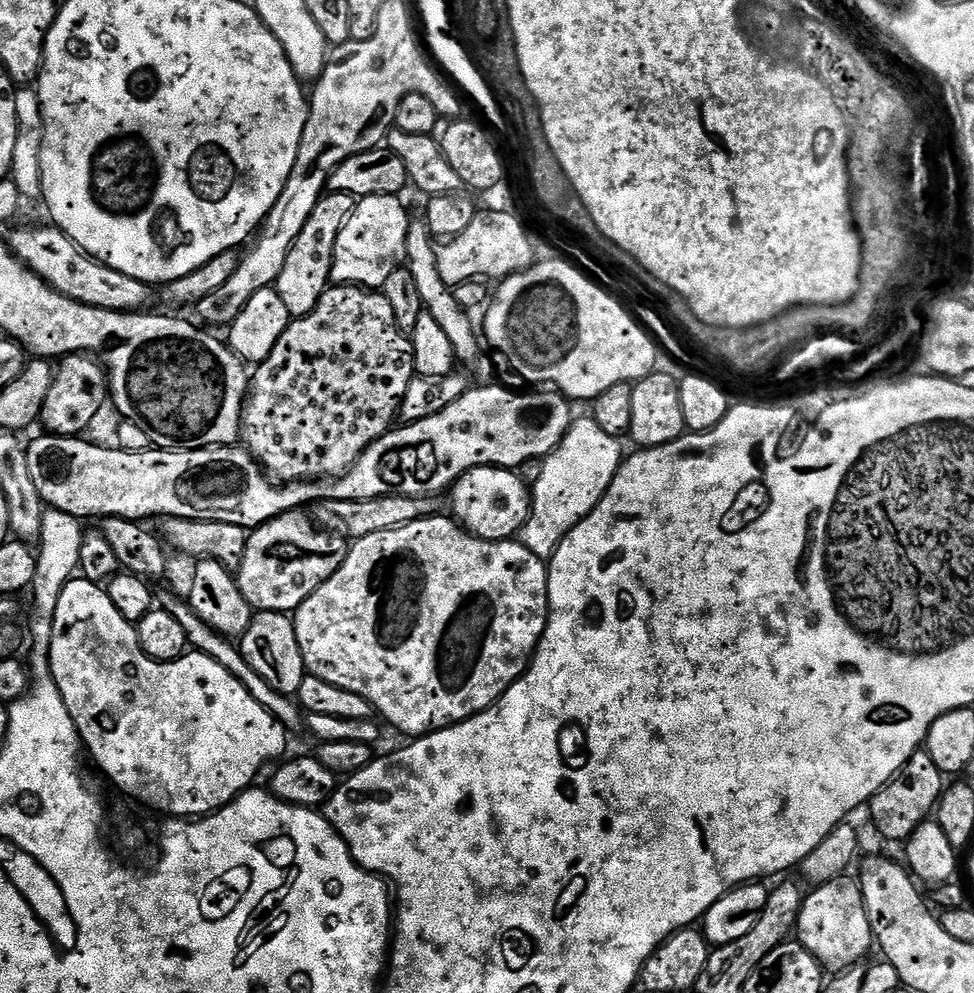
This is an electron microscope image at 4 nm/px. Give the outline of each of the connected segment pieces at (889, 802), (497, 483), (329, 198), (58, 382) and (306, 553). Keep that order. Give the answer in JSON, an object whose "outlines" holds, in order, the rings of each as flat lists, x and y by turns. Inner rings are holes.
{"outlines":[[[926,750,915,752,902,766,902,770,885,788,878,790,870,801,872,808,872,824,888,840,907,842,910,834,918,830,923,820,935,813,936,803,946,787,946,776,934,766,934,758]],[[475,468,460,477,450,489,451,515,472,536,483,540,510,540,532,514,529,485,511,468]],[[328,192,321,196,314,206,306,226,302,226,302,234,294,238,294,246,286,257,286,266,282,266,282,274,278,274,275,290,278,298,286,306,289,317,299,318,310,314,314,306,318,306,318,298,332,284,332,263,334,262,334,242,348,221,348,216,356,208,357,197,341,192]],[[73,354,59,361,52,378,50,394,44,403,42,424,53,436,80,436,96,420,110,400,108,373,99,359,88,354]],[[307,511,283,512,261,528,253,528,247,533,245,552,241,556,239,571,234,576,236,584,253,609,292,614,302,606,302,602,306,602,306,598,310,598,310,594,314,594,314,590,318,590,318,586,322,586,322,582,326,582,340,569,348,557,349,547,345,537,317,527]]]}

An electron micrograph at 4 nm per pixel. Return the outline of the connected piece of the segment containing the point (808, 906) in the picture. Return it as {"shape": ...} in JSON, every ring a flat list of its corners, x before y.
{"shape":[[841,878,813,887,805,895,794,929,798,942,829,973,844,972,861,963,868,951,873,951,874,941,870,918,866,918,866,902,855,879]]}

